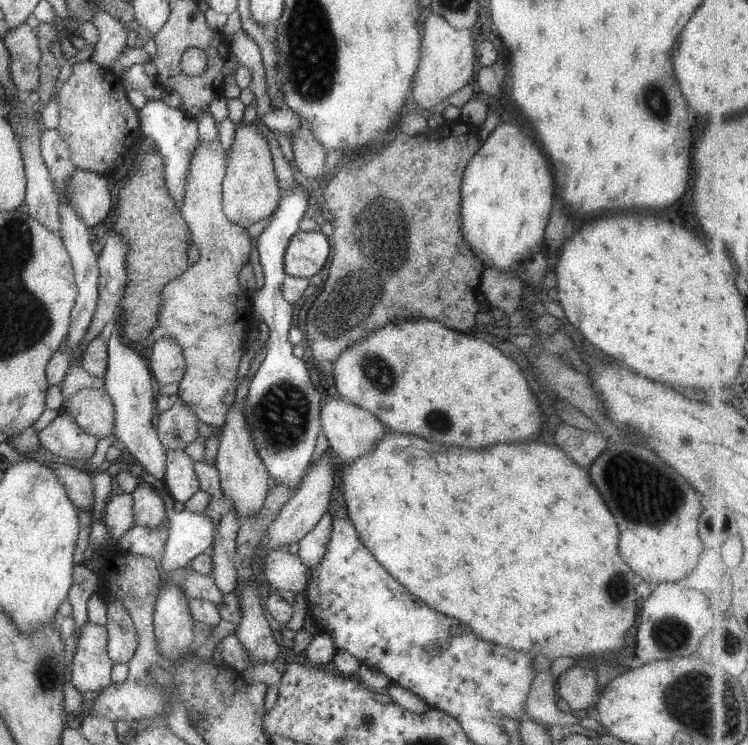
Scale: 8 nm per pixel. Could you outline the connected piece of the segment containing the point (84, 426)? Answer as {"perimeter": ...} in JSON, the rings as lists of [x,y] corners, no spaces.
{"perimeter":[[[103,388],[79,390],[71,394],[61,411],[69,414],[83,432],[99,440],[114,435],[113,402]]]}

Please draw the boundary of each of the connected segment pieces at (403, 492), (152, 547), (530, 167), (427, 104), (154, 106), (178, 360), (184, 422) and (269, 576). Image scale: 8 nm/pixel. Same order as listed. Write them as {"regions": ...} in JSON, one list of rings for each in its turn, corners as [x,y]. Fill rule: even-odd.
{"regions":[[[[388,430],[383,434],[383,438],[379,438],[377,442],[375,442],[375,446],[371,448],[371,452],[367,452],[367,454],[363,454],[363,456],[359,456],[359,458],[355,458],[352,460],[345,468],[343,468],[342,478],[342,489],[341,493],[343,496],[345,505],[346,505],[346,513],[348,519],[351,521],[359,540],[363,543],[363,546],[371,552],[373,558],[379,562],[379,564],[397,581],[401,586],[405,586],[405,588],[411,592],[411,594],[415,594],[417,598],[423,604],[427,604],[431,610],[435,610],[435,612],[439,612],[439,614],[445,614],[445,616],[451,616],[451,618],[455,618],[455,620],[459,620],[461,624],[471,628],[471,632],[481,640],[481,638],[485,638],[485,642],[491,642],[491,644],[495,644],[495,646],[503,646],[503,648],[511,648],[511,650],[521,650],[521,652],[527,652],[527,654],[543,654],[547,660],[555,660],[555,658],[559,658],[559,656],[563,656],[563,658],[573,658],[576,660],[582,660],[587,658],[597,657],[601,652],[613,652],[613,650],[619,650],[621,646],[623,646],[623,635],[633,624],[637,622],[637,616],[639,612],[639,604],[637,604],[637,595],[635,594],[635,585],[640,582],[640,578],[636,576],[636,574],[630,569],[627,568],[627,564],[623,564],[623,560],[617,556],[617,538],[619,538],[619,532],[617,532],[617,526],[615,526],[615,520],[611,518],[611,514],[609,514],[609,510],[607,510],[607,506],[605,506],[605,502],[601,500],[601,496],[599,496],[599,492],[597,492],[597,488],[591,484],[591,479],[589,478],[589,470],[583,468],[579,468],[571,458],[567,458],[559,448],[555,448],[555,446],[545,446],[545,444],[537,444],[537,442],[523,442],[523,444],[499,444],[499,446],[489,446],[489,448],[483,448],[483,450],[461,450],[461,448],[457,448],[457,450],[453,450],[453,452],[445,452],[445,446],[439,446],[439,444],[433,444],[433,442],[425,442],[425,440],[421,440],[421,438],[415,438],[415,436],[409,436],[409,434],[393,434],[394,432],[388,432]],[[609,576],[621,576],[621,578],[617,578],[617,582],[621,580],[621,584],[615,584],[615,586],[611,586],[611,582],[609,582]]],[[[167,524],[155,526],[153,530],[147,530],[147,526],[133,525],[116,543],[125,553],[140,557],[151,557],[163,552],[163,546],[167,542]]],[[[497,124],[487,138],[483,140],[483,143],[479,145],[475,154],[469,159],[469,162],[463,171],[463,176],[461,176],[459,230],[461,232],[461,238],[463,238],[464,246],[467,246],[467,248],[473,252],[475,258],[479,258],[479,261],[485,270],[507,270],[512,274],[515,274],[515,276],[519,276],[519,280],[524,283],[524,286],[527,285],[527,283],[529,283],[529,286],[539,286],[539,280],[541,280],[543,274],[545,274],[545,256],[543,256],[541,250],[543,250],[543,228],[545,228],[545,222],[547,222],[547,214],[549,214],[549,210],[551,210],[551,174],[549,174],[547,162],[545,162],[545,158],[541,156],[537,144],[535,144],[527,134],[523,134],[521,128],[511,126],[511,124],[501,124],[501,126]]],[[[433,11],[424,13],[421,28],[419,64],[413,76],[409,97],[418,107],[429,110],[465,84],[471,83],[477,71],[477,64],[469,29],[451,28],[444,18],[437,16]]],[[[159,98],[146,100],[141,109],[137,111],[139,120],[139,132],[144,137],[149,137],[155,143],[156,150],[163,160],[163,182],[167,188],[167,194],[173,198],[177,205],[183,198],[183,190],[186,189],[187,166],[191,160],[191,154],[197,146],[197,120],[189,114],[169,107]]],[[[175,338],[157,339],[148,358],[149,370],[159,385],[178,383],[184,375],[185,362],[181,346]]],[[[175,402],[167,410],[158,415],[155,430],[159,440],[165,449],[185,450],[185,448],[197,438],[198,424],[201,424],[193,410],[183,402]]],[[[273,549],[263,558],[261,568],[265,584],[269,584],[271,590],[287,590],[297,594],[307,588],[309,569],[295,554]]]]}

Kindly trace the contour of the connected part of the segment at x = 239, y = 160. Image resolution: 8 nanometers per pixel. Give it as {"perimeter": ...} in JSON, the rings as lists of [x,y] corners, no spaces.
{"perimeter":[[[237,122],[226,156],[226,169],[221,183],[223,214],[231,222],[246,227],[267,218],[279,202],[280,192],[267,140],[255,130],[253,123]]]}

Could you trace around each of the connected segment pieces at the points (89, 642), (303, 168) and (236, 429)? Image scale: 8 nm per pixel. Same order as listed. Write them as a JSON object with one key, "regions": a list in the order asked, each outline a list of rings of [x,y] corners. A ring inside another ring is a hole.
{"regions":[[[[87,620],[75,640],[70,683],[79,693],[97,692],[111,683],[112,662],[107,656],[105,626]]],[[[300,125],[295,132],[291,132],[289,138],[296,170],[305,178],[313,178],[313,180],[327,177],[326,150],[315,140],[311,130]]],[[[233,403],[229,412],[225,414],[225,422],[218,441],[216,455],[214,456],[214,466],[218,472],[220,487],[225,498],[229,498],[232,504],[231,510],[242,520],[253,516],[259,512],[263,506],[265,494],[269,490],[269,476],[267,469],[257,454],[257,449],[253,446],[253,438],[245,420],[245,410],[243,407],[235,406]]]]}

